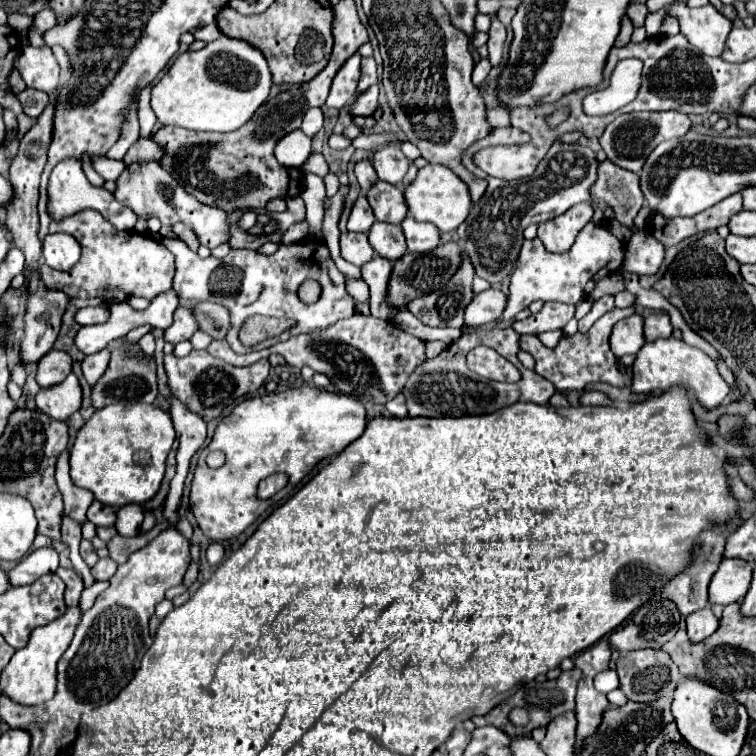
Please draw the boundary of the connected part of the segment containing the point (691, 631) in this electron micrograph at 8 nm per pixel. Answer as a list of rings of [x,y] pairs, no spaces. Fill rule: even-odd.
[[[710,606],[702,608],[698,612],[692,612],[686,618],[686,632],[692,642],[706,640],[708,636],[712,636],[716,632],[716,628],[718,628],[718,618],[712,614]]]

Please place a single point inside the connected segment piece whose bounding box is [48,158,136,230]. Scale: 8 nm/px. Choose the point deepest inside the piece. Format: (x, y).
(69, 191)

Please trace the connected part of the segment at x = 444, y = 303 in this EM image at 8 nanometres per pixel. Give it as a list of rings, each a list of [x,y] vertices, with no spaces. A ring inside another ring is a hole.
[[[464,254],[464,262],[460,270],[446,282],[444,288],[416,298],[408,304],[408,310],[426,326],[436,328],[462,328],[464,326],[464,308],[472,300],[472,278],[474,268]]]

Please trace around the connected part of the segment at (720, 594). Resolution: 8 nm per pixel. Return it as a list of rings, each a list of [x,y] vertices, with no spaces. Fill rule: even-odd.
[[[724,558],[710,582],[710,604],[734,604],[740,602],[752,580],[752,564],[740,558]]]

